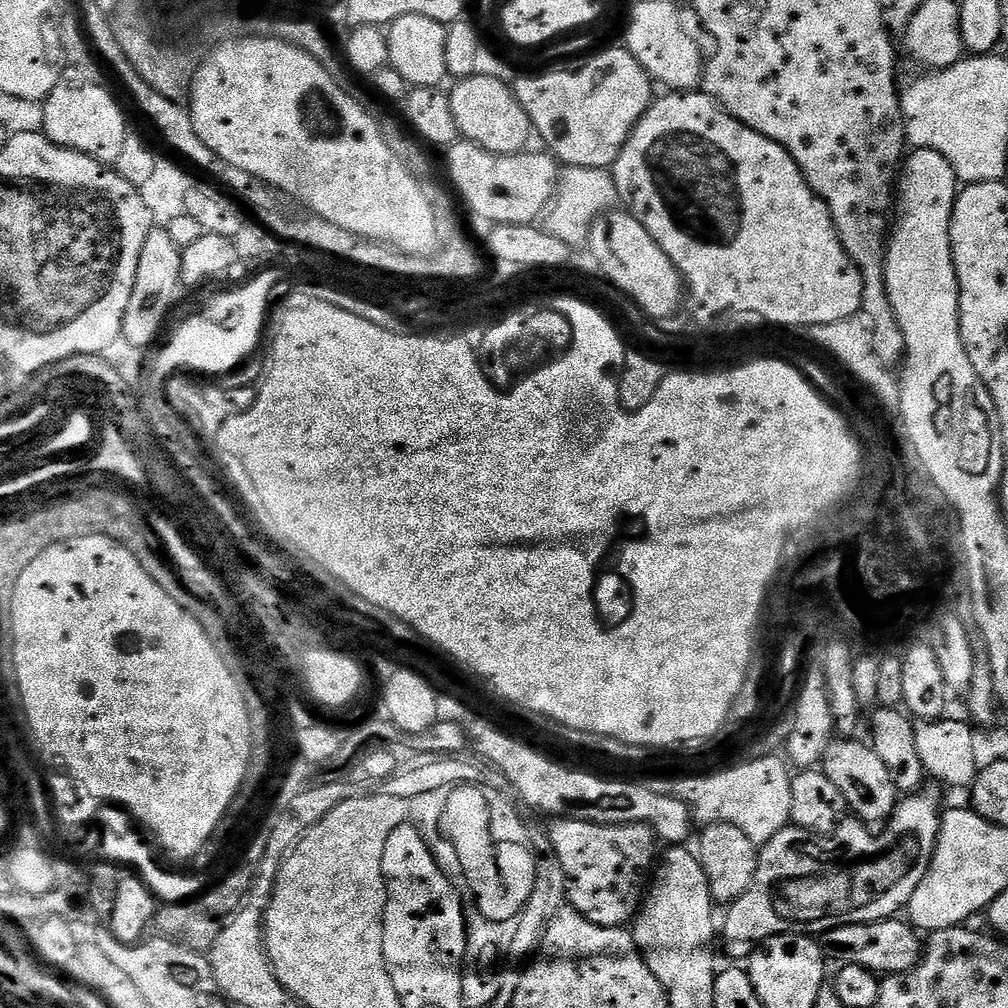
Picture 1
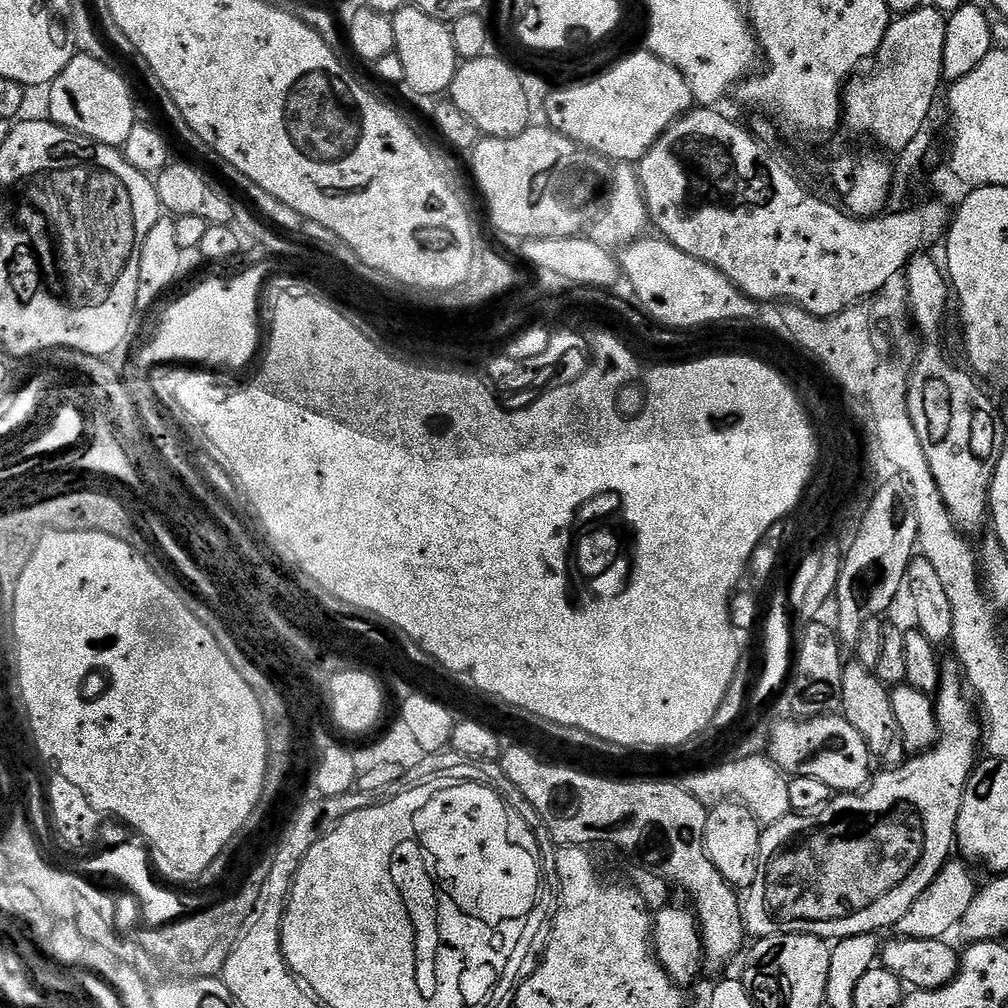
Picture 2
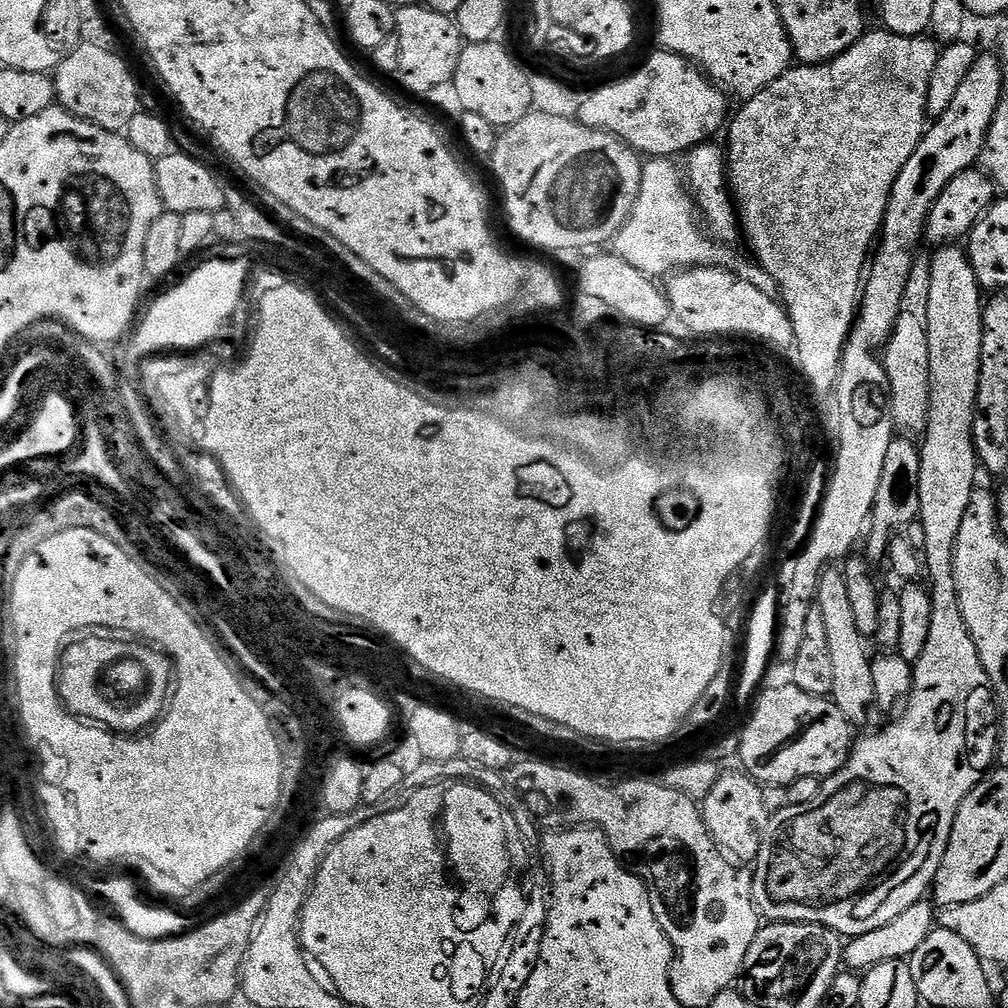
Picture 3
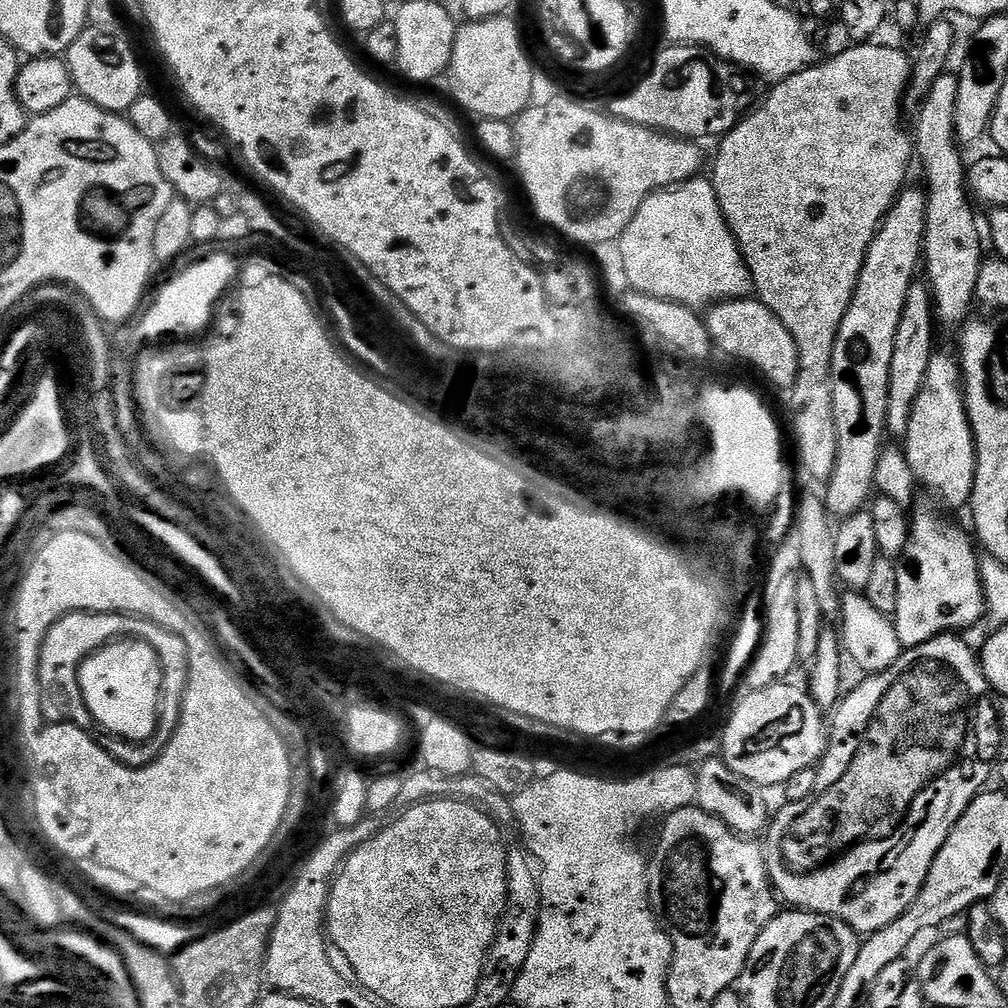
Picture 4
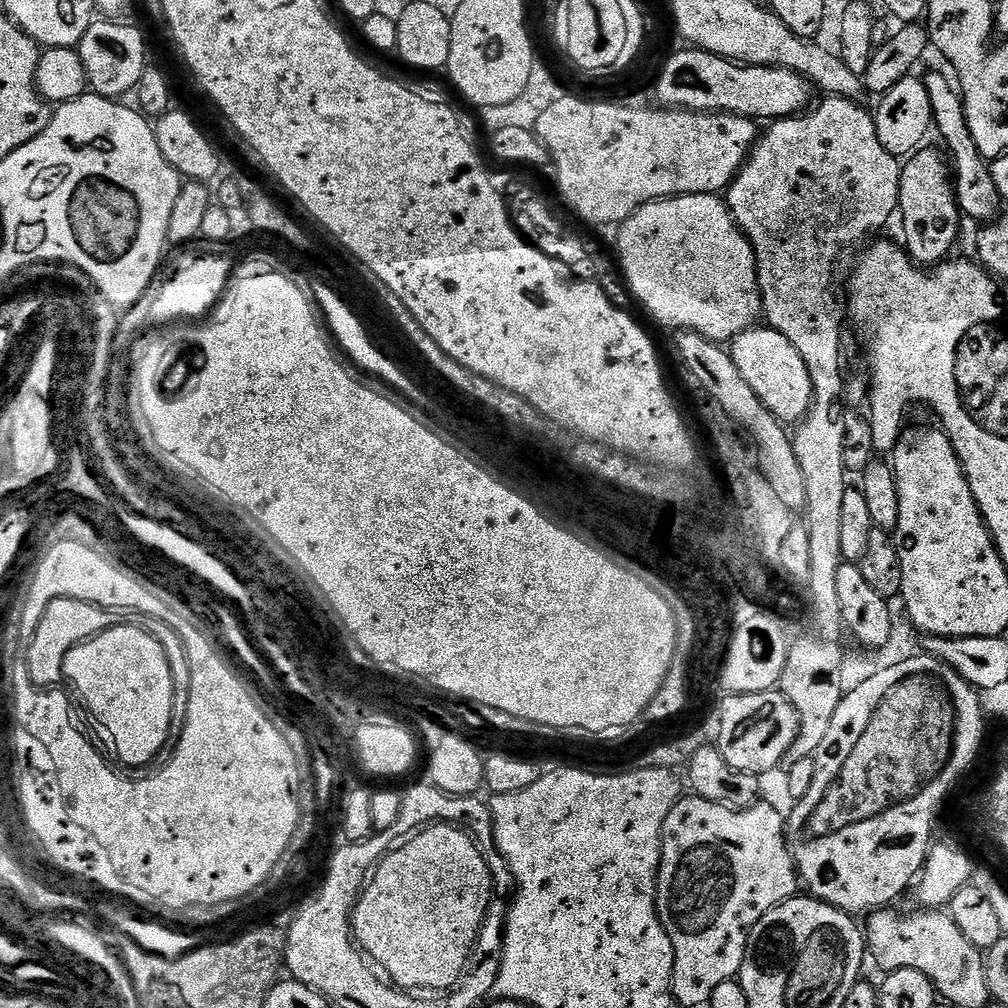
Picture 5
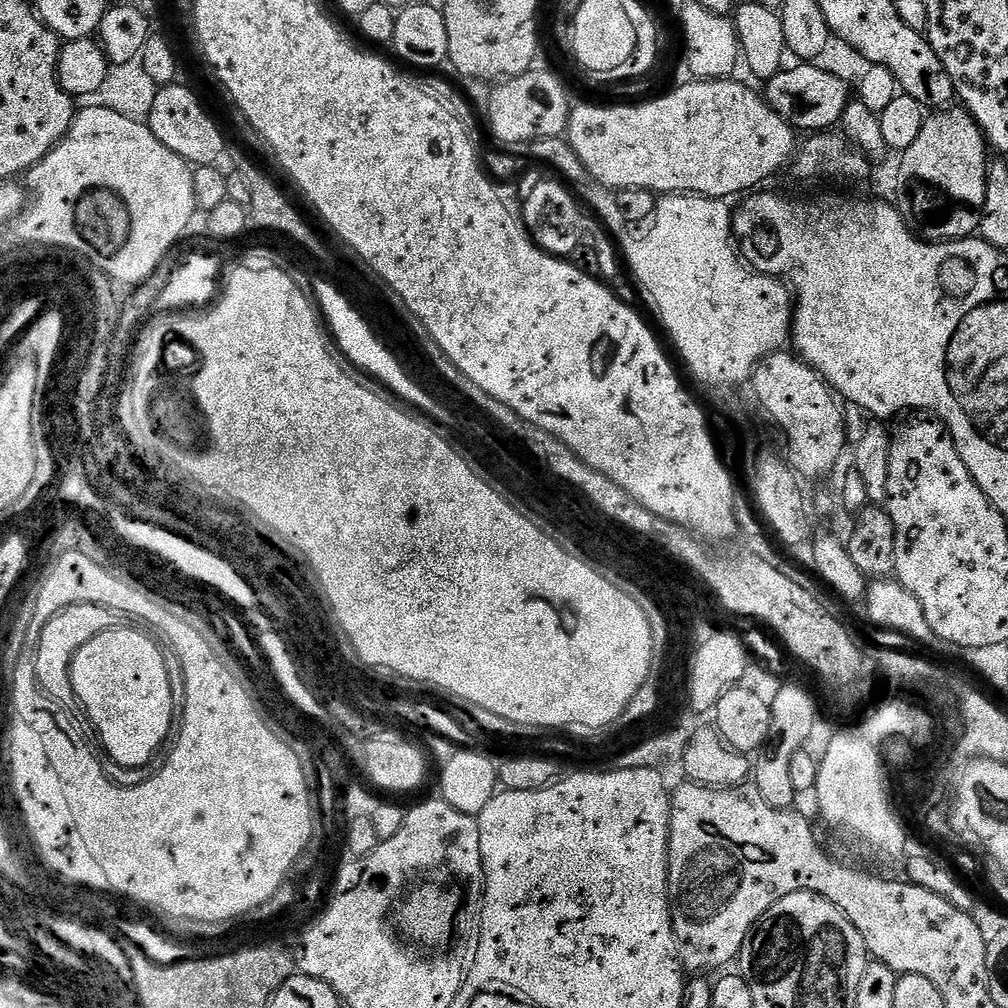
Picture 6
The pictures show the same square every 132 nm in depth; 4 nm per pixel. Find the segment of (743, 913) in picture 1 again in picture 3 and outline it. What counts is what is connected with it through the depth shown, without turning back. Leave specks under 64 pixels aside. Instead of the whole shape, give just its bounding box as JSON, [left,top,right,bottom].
[752,246,998,938]

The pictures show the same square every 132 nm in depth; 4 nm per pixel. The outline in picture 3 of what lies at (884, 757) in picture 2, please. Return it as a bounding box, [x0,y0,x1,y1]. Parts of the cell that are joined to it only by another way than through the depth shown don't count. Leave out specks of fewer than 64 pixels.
[814,567,876,726]

